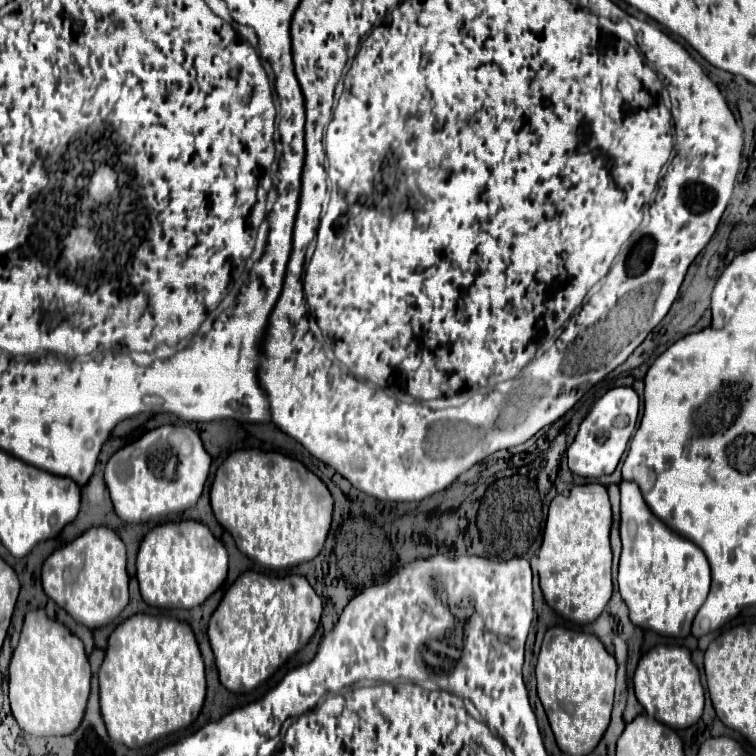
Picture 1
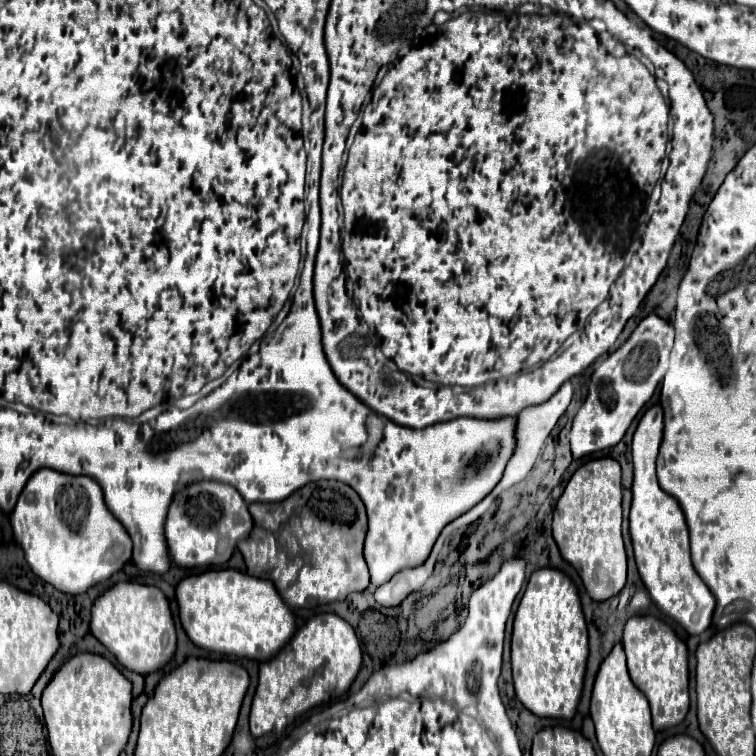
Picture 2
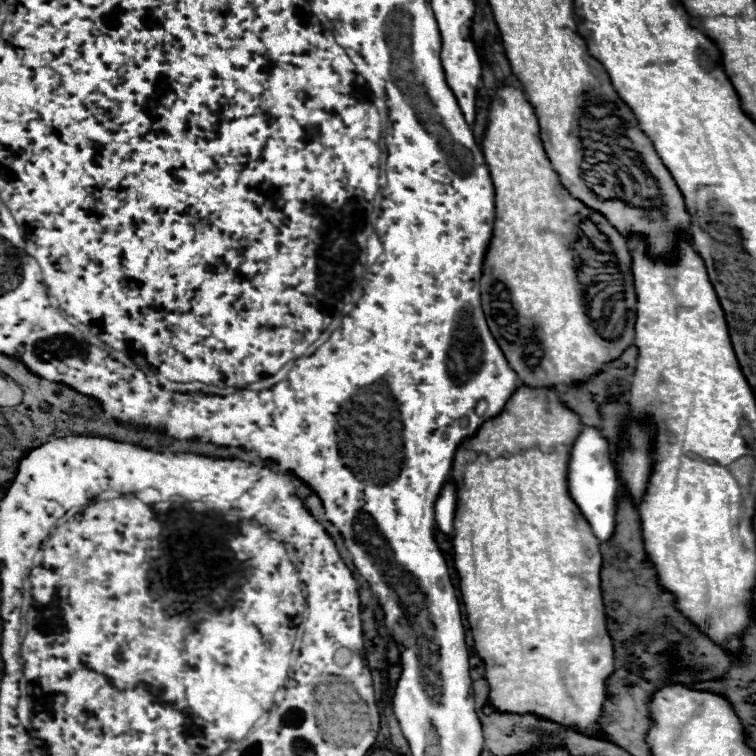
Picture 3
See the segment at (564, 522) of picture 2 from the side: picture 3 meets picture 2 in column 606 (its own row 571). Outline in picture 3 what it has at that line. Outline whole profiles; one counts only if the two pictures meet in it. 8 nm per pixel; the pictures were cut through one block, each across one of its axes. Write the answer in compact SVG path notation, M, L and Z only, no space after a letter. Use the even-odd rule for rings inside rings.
M518 384L516 392L512 392L508 404L502 408L500 416L494 416L492 420L484 422L472 438L460 444L460 448L456 450L456 460L452 464L452 478L456 482L456 494L458 494L458 510L454 520L454 566L460 576L460 592L468 614L470 630L474 636L474 648L478 656L486 662L486 678L490 682L490 702L496 706L496 712L536 714L540 718L554 720L566 728L590 736L594 730L598 730L596 720L602 716L602 704L606 700L604 680L614 670L614 658L612 658L612 640L606 630L602 590L600 590L600 566L602 566L600 542L592 534L590 524L586 522L584 514L580 512L580 508L576 506L576 502L568 492L570 450L582 428L584 426L580 422L580 416L562 404L558 390L554 388L532 390L524 384Z

